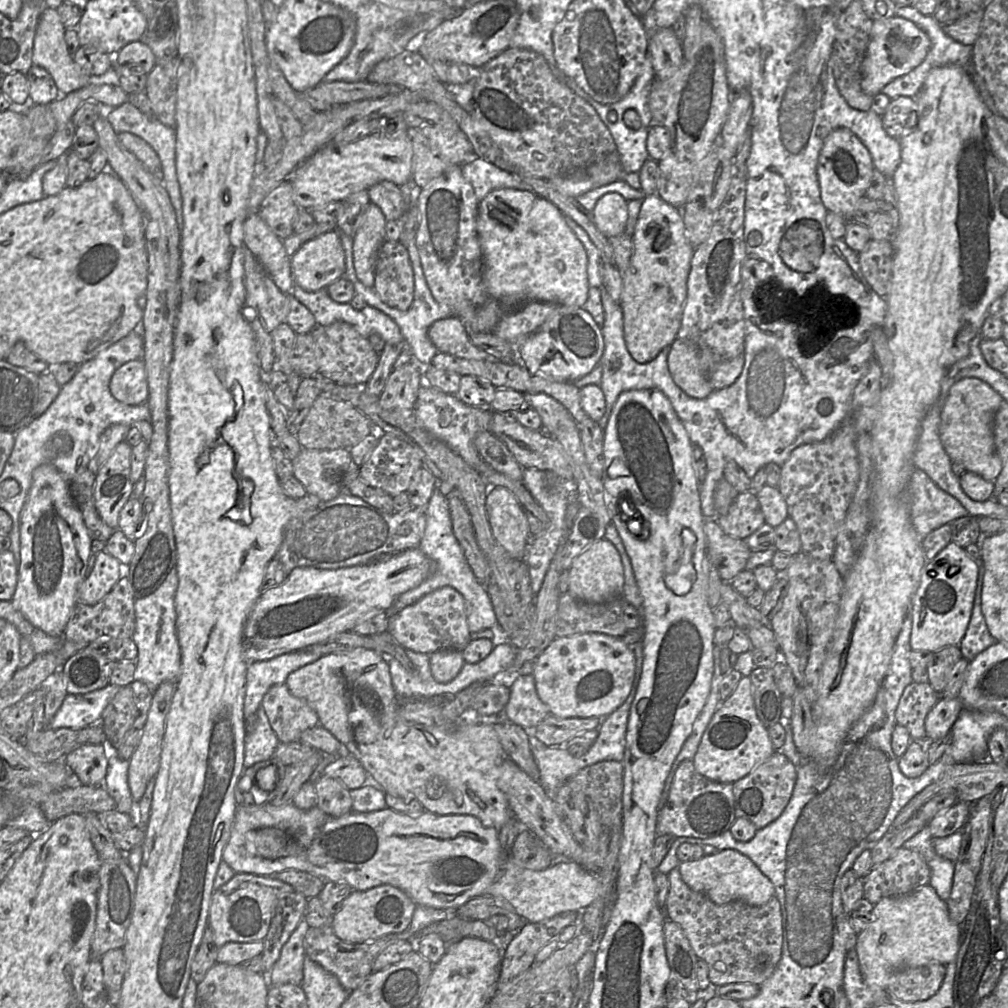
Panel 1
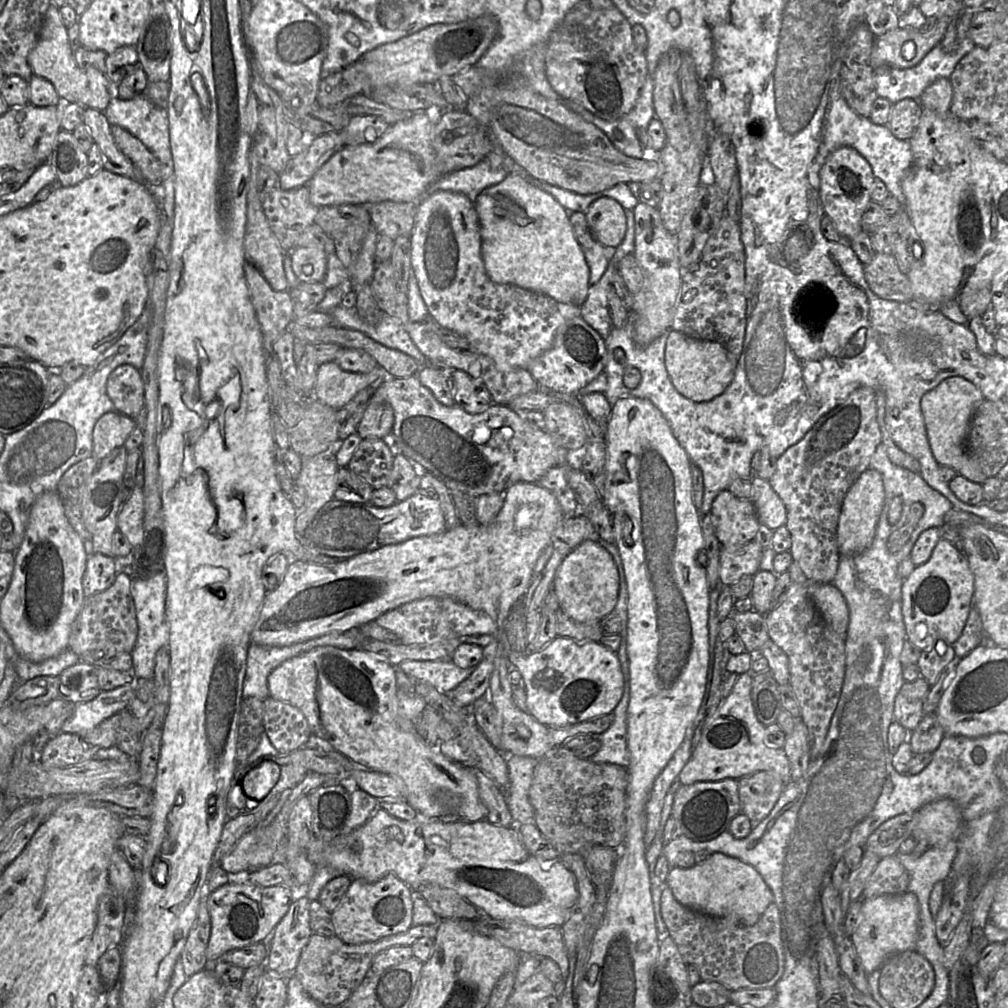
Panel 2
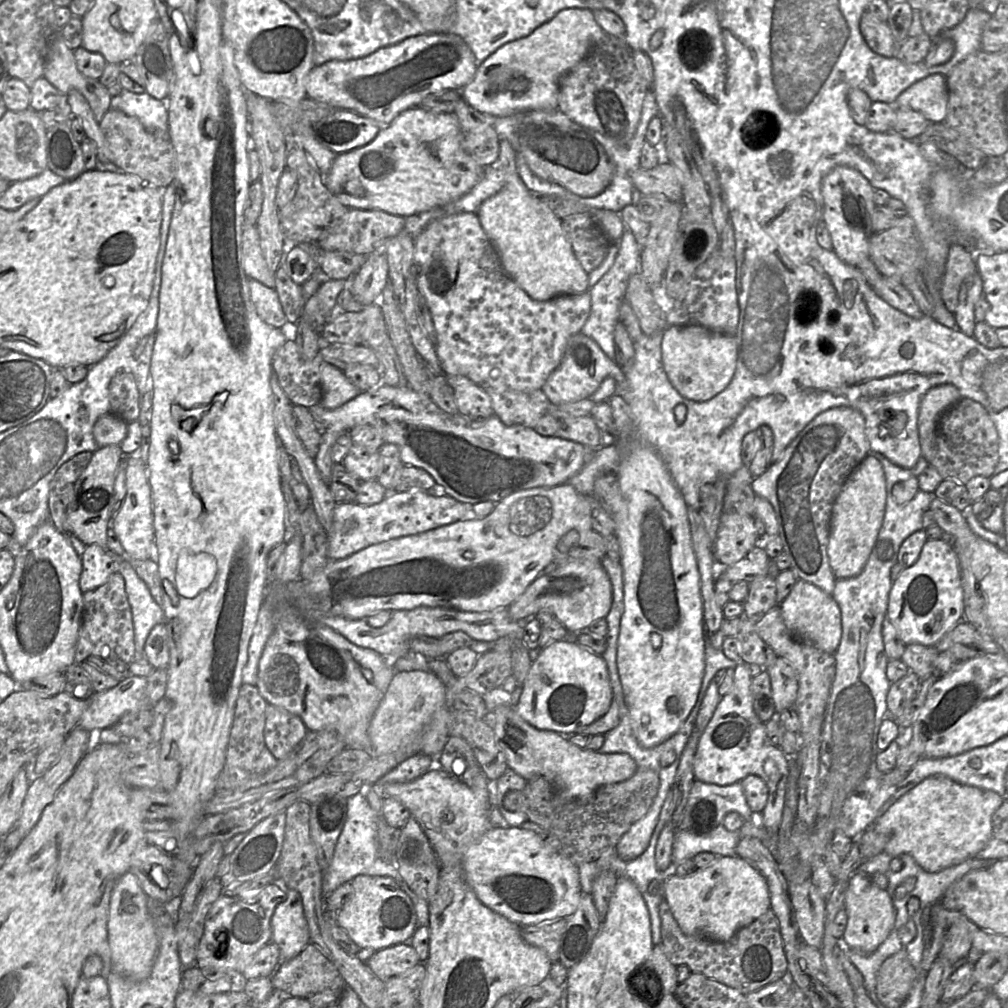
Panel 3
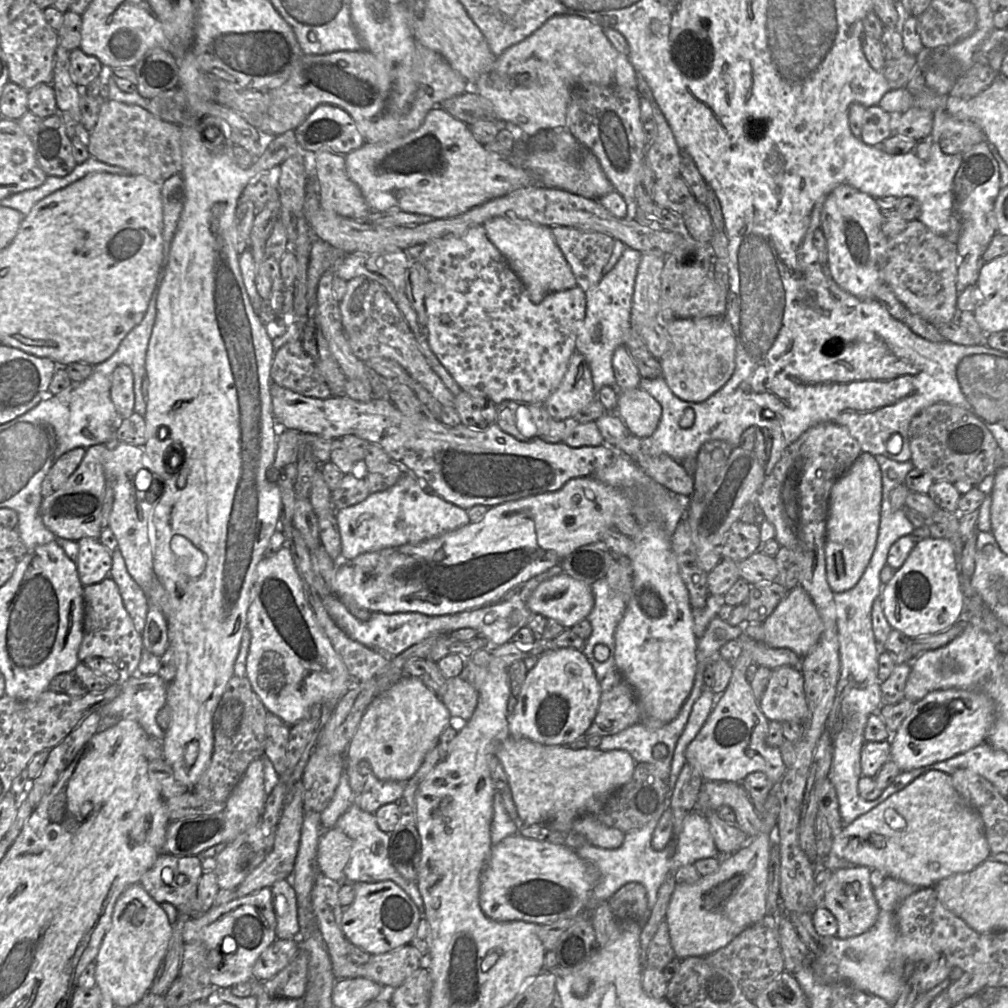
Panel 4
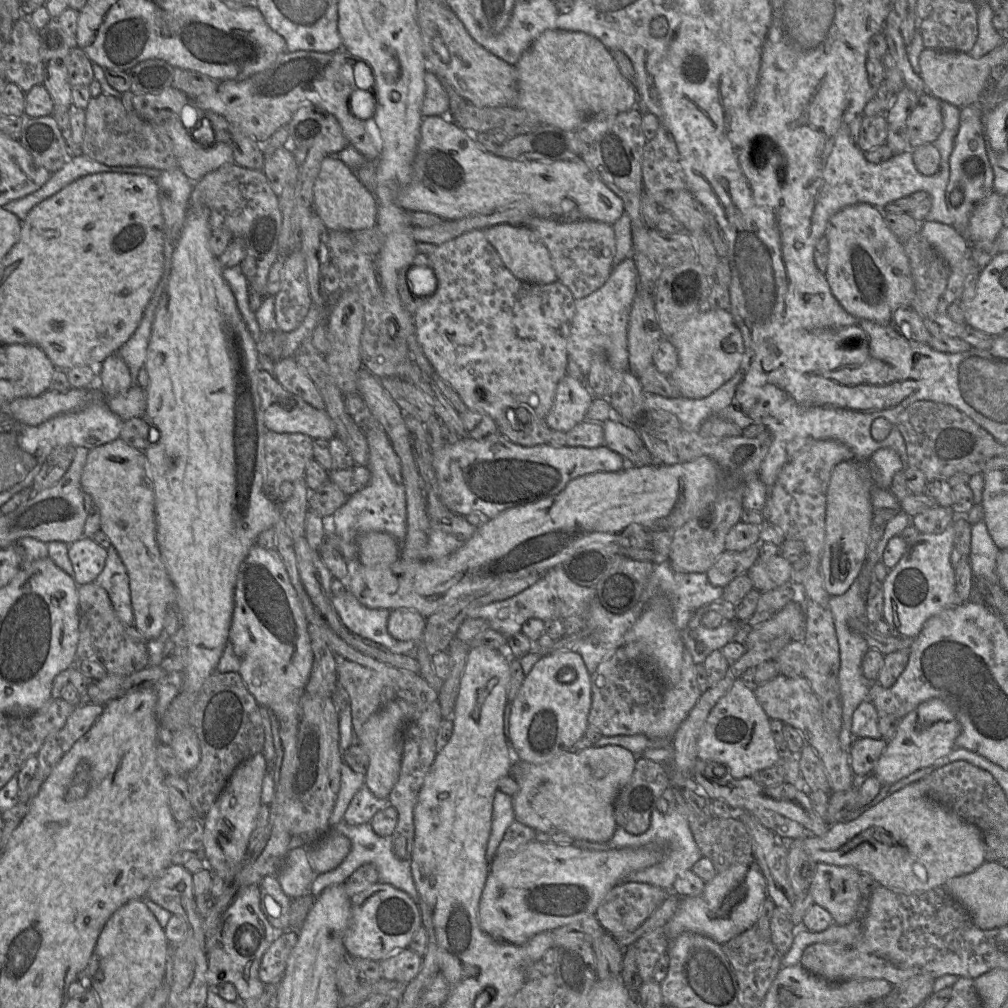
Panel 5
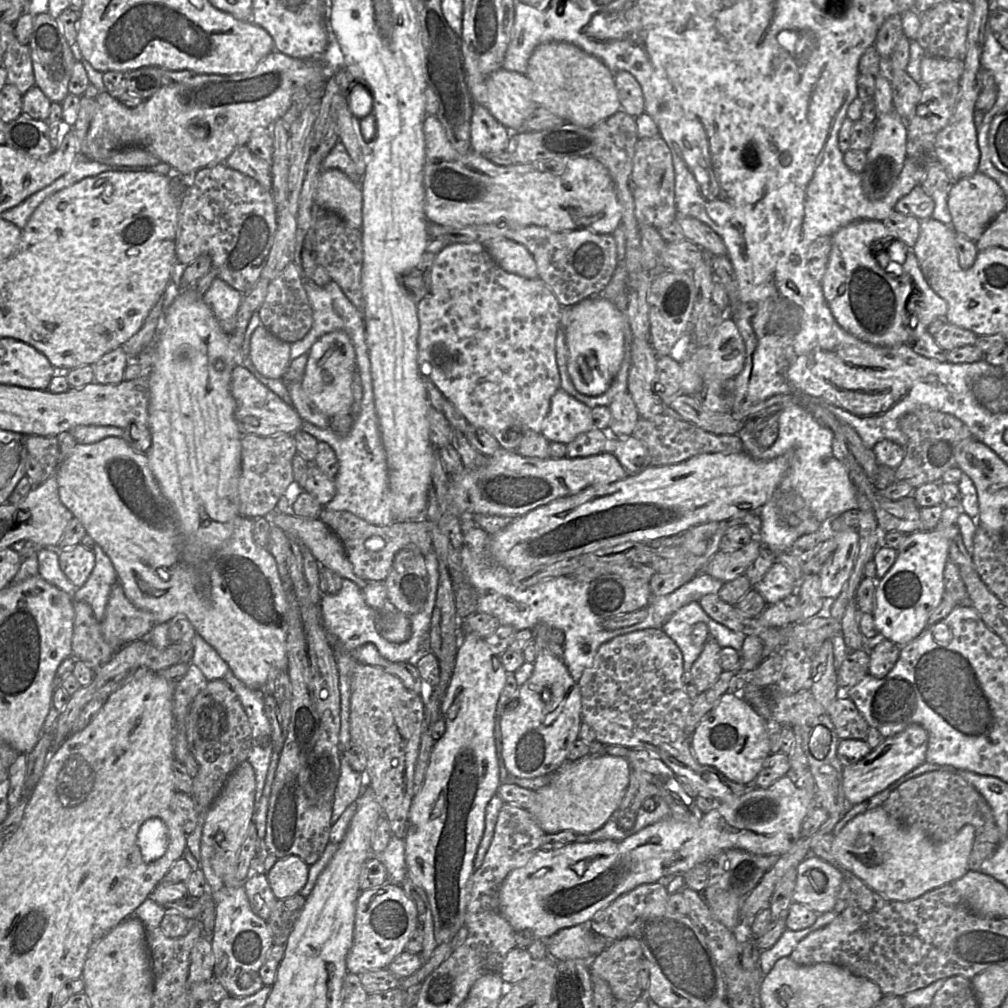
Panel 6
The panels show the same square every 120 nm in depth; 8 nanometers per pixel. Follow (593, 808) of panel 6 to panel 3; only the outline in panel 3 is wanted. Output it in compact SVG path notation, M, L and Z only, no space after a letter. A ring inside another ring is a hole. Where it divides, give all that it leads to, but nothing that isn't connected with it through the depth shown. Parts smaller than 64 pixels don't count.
M499 705L488 712L488 721L502 749L508 768L526 780L543 776L551 781L563 797L584 797L600 786L627 780L638 769L626 753L601 753L571 744L568 737L550 730L540 730L525 721L512 705Z

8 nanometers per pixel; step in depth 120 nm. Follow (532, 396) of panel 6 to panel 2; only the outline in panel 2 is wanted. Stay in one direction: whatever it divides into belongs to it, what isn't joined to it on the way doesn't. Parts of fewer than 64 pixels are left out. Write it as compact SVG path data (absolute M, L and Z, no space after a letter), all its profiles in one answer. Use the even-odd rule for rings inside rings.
M437 190L421 200L418 208L416 209L414 226L411 235L411 268L417 278L419 290L428 308L429 315L434 318L437 324L462 335L469 343L469 351L489 356L497 364L507 364L511 367L518 367L527 370L528 365L534 359L550 348L556 330L567 321L581 316L581 307L579 306L561 303L546 295L525 290L514 285L497 284L489 278L482 256L482 238L475 203L462 193Z

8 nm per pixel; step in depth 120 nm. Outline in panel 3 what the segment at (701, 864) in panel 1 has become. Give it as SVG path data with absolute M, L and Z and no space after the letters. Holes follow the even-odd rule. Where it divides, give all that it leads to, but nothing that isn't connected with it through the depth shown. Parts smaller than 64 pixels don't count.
M718 856L710 865L697 868L684 877L668 873L664 899L685 934L706 937L716 942L728 941L738 930L771 908L765 877L738 856Z

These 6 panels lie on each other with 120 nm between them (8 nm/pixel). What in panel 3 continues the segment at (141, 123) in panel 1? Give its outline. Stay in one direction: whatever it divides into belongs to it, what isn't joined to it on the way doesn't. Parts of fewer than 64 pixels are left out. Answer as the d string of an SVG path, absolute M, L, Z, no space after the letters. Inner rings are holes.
M123 88L120 94L111 97L110 109L136 117L147 130L156 135L167 135L166 101L158 100L147 92L134 93Z

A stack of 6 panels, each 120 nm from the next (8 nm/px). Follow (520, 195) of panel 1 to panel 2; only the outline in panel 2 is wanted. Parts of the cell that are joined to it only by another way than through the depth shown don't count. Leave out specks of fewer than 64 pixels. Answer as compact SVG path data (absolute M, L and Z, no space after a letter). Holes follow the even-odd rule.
M509 173L502 182L480 193L475 209L479 217L482 256L486 272L493 282L540 293L561 303L579 307L584 304L590 287L589 266L569 220L570 212L554 196L522 176Z

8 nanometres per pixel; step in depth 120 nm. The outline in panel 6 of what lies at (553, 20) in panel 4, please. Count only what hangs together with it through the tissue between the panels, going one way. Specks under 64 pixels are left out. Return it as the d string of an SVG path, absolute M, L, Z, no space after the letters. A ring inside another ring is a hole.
M572 43L540 44L533 51L525 74L533 82L534 101L566 123L591 128L621 110L615 74L599 58Z

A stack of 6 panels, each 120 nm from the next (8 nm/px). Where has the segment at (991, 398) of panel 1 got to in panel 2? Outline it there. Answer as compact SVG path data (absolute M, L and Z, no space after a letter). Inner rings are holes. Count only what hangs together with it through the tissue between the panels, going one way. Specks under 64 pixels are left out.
M952 376L925 393L920 403L929 445L938 464L951 467L959 475L981 485L988 477L969 453L967 437L975 409L983 400L982 392L972 382L960 376Z

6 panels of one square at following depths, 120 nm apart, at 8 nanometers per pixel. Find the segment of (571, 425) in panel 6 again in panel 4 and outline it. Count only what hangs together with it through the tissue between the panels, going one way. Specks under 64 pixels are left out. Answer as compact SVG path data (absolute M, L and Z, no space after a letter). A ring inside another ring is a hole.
M575 350L561 383L545 402L546 410L554 420L572 421L594 399L590 368L584 357Z

